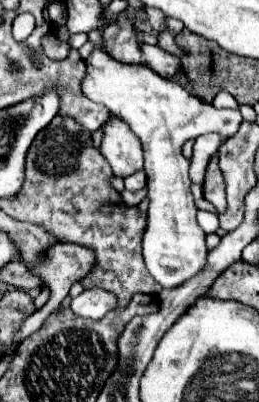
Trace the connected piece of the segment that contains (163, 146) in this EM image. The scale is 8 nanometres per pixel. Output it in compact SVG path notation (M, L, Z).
M93 50L85 64L87 76L81 84L83 94L93 102L105 104L111 114L127 122L143 144L151 198L147 230L143 236L143 258L147 270L163 288L175 288L199 274L207 262L205 232L195 222L197 208L189 190L191 180L187 176L187 158L181 154L181 146L185 140L195 140L209 132L219 134L223 140L231 138L243 122L241 112L217 110L191 96L177 82L161 78L151 68L121 64L101 50Z

